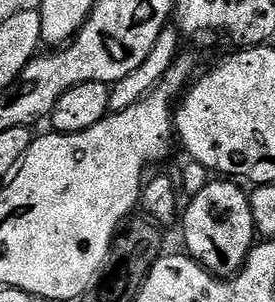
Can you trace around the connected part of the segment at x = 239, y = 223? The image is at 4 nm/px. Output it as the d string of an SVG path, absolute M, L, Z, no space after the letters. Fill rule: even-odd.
M215 180L219 182L211 182L208 186L203 186L199 191L196 192L195 195L191 198L191 203L186 203L185 209L181 214L181 222L183 218L183 238L187 241L187 247L185 247L186 253L190 255L190 257L194 258L195 261L200 262L200 264L205 267L209 273L214 276L214 278L222 278L224 280L230 280L238 274L241 267L247 262L247 257L249 256L249 252L251 251L251 247L255 245L257 241L257 231L255 229L255 221L253 220L253 208L251 207L251 196L250 193L245 189L238 181L235 180Z

